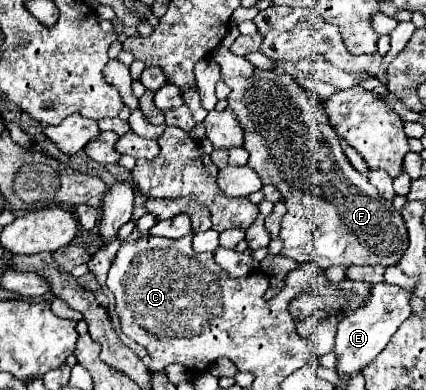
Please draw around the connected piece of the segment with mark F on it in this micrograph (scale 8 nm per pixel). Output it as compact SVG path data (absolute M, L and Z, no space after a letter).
M222 45L212 51L212 59L220 65L222 79L232 89L228 95L228 107L236 113L242 125L244 149L250 153L248 165L260 175L262 183L274 185L284 197L288 213L282 217L280 227L280 239L284 241L282 255L298 263L312 261L320 269L328 269L332 265L396 265L408 247L408 233L402 215L392 207L390 201L386 205L386 201L378 197L378 191L368 183L368 179L350 165L340 147L340 139L330 127L318 99L302 89L284 71L258 69Z

